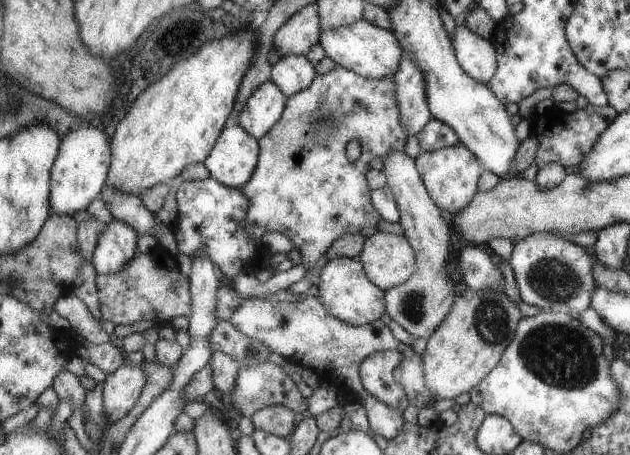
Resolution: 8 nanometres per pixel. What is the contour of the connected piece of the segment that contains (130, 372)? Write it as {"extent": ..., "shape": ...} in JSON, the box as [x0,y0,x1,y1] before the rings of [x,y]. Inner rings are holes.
{"extent":[103,363,149,424],"shape":[[[125,363],[106,375],[103,382],[103,406],[109,415],[110,424],[124,419],[132,411],[148,381],[149,375],[141,365]]]}

